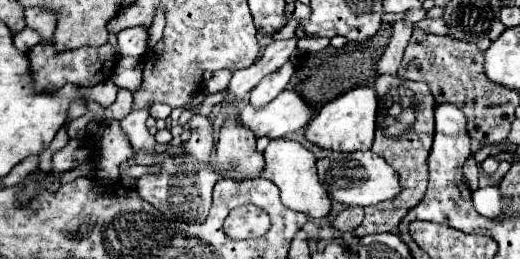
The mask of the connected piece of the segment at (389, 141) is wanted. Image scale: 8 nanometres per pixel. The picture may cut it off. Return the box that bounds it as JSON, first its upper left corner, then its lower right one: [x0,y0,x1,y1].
[356,75,434,237]

